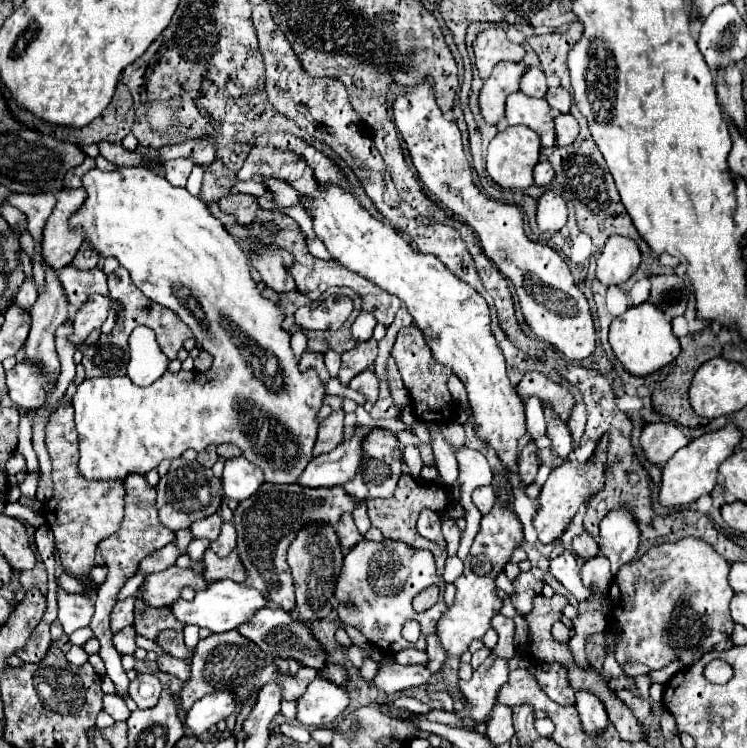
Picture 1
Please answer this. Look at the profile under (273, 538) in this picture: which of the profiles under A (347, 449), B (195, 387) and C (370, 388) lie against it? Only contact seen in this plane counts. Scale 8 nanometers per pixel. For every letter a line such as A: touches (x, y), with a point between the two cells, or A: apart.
A: touches (319, 486)
B: touches (281, 483)
C: apart

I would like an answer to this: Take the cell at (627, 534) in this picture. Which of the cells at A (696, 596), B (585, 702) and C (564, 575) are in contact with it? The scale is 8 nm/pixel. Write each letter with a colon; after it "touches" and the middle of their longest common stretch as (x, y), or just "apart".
A: touches (622, 566)
B: apart
C: apart

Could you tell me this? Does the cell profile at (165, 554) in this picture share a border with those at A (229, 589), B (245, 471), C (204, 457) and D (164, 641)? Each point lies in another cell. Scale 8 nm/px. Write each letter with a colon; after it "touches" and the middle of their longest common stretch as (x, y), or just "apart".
A: apart
B: apart
C: apart
D: apart

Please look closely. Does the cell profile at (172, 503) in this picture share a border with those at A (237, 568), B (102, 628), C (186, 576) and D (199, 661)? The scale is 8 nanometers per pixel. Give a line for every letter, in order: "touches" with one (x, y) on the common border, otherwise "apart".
A: apart
B: touches (158, 513)
C: apart
D: apart

